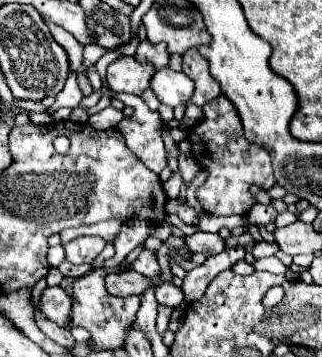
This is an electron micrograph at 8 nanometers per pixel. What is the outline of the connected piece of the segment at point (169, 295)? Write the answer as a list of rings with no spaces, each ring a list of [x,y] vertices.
[[[172,281],[172,283],[162,283],[162,285],[158,285],[158,289],[156,289],[156,299],[158,299],[158,303],[162,303],[162,305],[170,305],[172,309],[174,309],[176,305],[184,305],[182,289],[176,287],[174,281]]]

